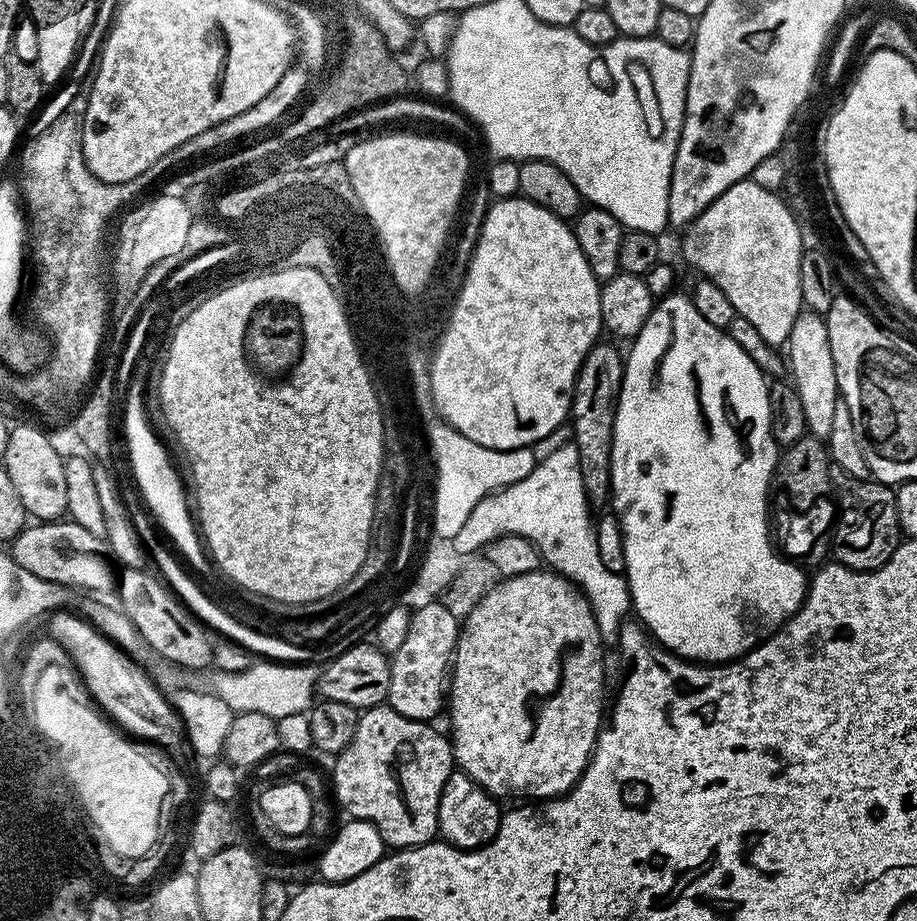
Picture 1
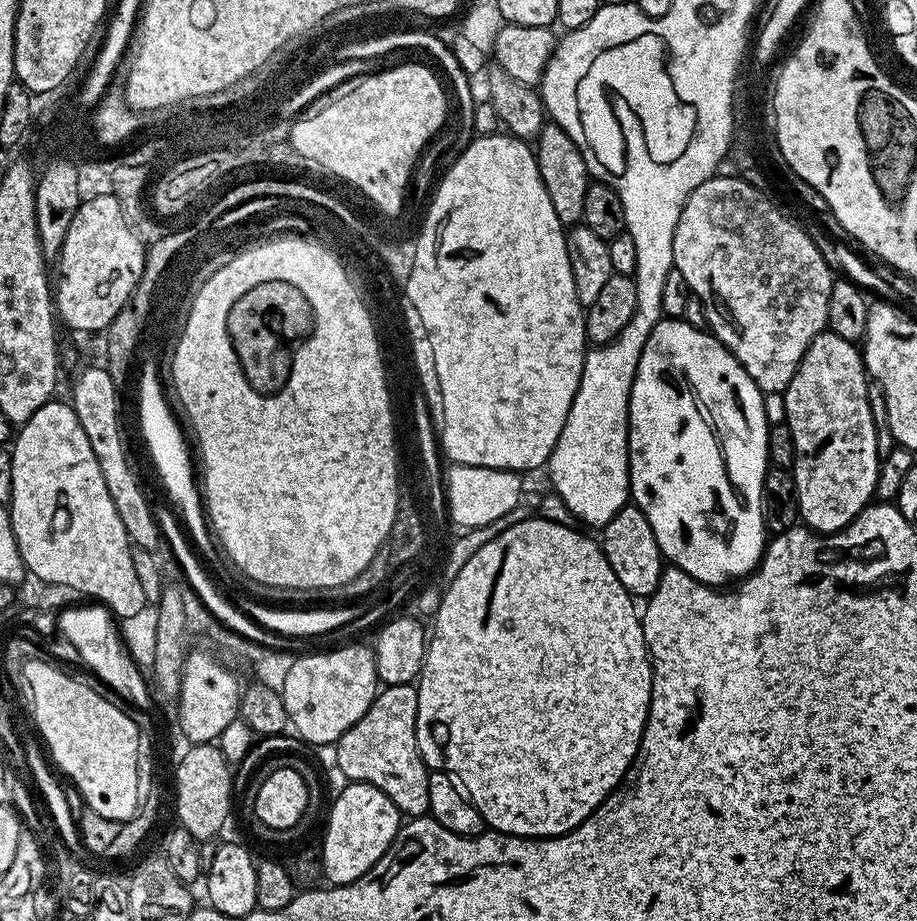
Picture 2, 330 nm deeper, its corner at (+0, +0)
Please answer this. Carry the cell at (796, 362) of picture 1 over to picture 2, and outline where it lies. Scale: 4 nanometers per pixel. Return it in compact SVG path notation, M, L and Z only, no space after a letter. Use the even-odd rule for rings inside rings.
M825 330L810 342L794 378L782 393L784 418L796 447L796 461L790 471L796 483L799 519L814 532L841 532L876 495L882 457L878 454L872 407L868 401L869 383L861 349L853 341Z

